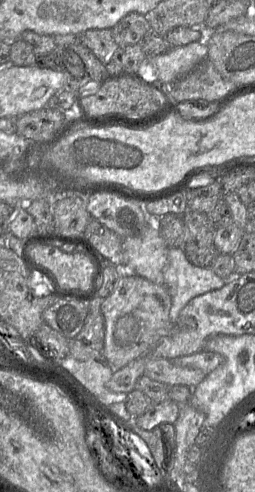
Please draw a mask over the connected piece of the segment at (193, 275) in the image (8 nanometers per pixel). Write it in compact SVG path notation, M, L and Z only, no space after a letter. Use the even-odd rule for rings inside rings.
M169 247L162 283L171 297L170 319L174 323L191 299L222 288L226 280L218 276L211 267L193 265L187 259L183 248Z

